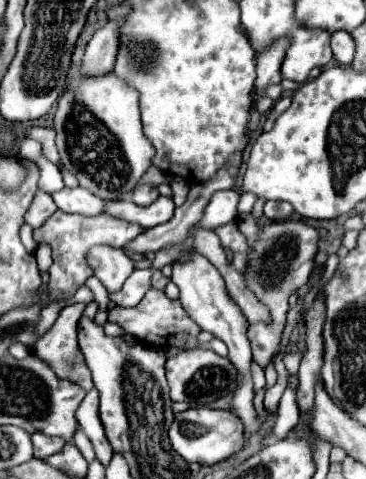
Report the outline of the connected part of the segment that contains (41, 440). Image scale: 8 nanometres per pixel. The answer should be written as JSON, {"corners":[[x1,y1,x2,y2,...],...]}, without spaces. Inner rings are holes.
{"corners":[[40,432,32,434,32,444,34,444,34,458,46,458,46,456,52,456,54,452,60,452,60,448,64,448,64,440,62,438,50,438,50,436,44,436]]}

